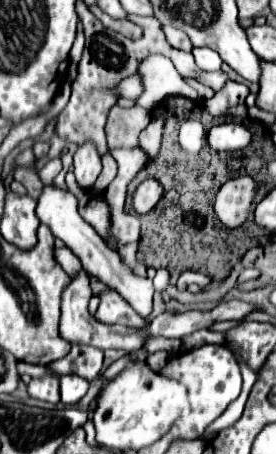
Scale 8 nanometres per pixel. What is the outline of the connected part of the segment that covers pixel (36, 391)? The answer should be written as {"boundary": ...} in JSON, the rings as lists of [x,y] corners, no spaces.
{"boundary":[[[40,376],[32,378],[28,384],[28,394],[32,398],[44,400],[44,402],[60,402],[60,392],[58,392],[58,378],[54,376]]]}

